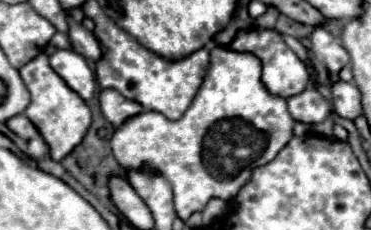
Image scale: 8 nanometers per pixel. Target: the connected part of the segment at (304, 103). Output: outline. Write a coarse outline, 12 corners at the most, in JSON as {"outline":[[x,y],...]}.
{"outline":[[315,87],[289,97],[295,121],[321,123],[331,105]]}

